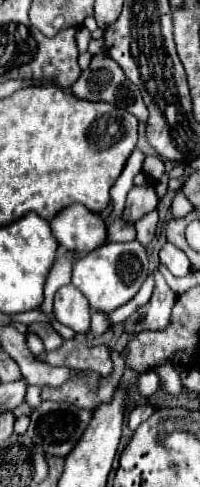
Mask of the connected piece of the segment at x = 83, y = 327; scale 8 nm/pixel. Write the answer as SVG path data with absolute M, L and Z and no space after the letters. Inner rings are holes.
M73 284L57 290L53 314L63 326L73 328L77 334L89 332L91 308L85 296L77 288L73 288Z

